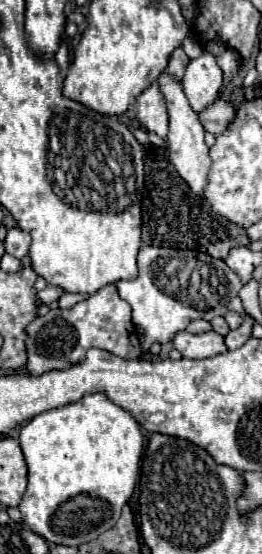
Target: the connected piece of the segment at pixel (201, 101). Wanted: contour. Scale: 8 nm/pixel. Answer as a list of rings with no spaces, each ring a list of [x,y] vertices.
[[[204,52],[200,58],[192,60],[182,78],[184,92],[196,112],[202,112],[210,106],[224,86],[224,74],[216,64],[216,58],[210,52]]]

